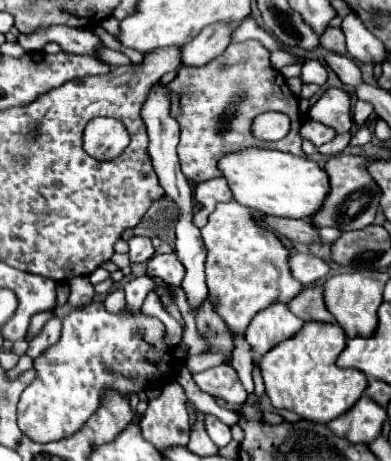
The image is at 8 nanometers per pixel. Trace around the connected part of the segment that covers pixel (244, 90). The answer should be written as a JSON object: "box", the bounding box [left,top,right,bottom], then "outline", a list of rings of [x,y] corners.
{"box":[169,40,305,184],"outline":[[[257,40],[229,44],[223,56],[217,56],[203,68],[181,66],[177,78],[169,82],[169,90],[171,116],[181,126],[181,142],[177,146],[181,172],[193,184],[223,176],[217,166],[223,156],[259,144],[251,136],[251,120],[267,110],[287,114],[291,118],[291,130],[283,140],[265,142],[263,148],[275,148],[281,152],[291,152],[295,156],[305,156],[305,152],[301,150],[299,136],[299,100],[289,90],[281,72],[271,66],[269,50]]]}

